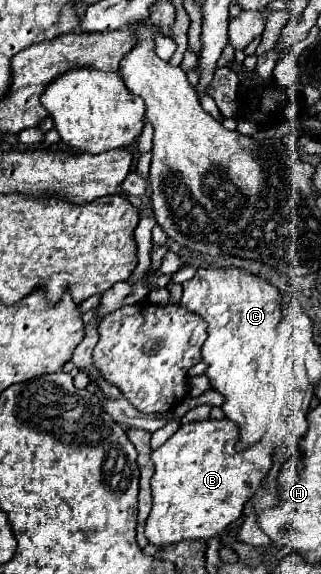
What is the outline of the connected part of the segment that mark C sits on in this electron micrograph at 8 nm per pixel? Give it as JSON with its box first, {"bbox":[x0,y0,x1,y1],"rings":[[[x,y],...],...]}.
{"bbox":[181,268,283,448],"rings":[[[199,268],[195,276],[187,282],[183,282],[183,296],[181,306],[185,306],[189,312],[199,314],[209,324],[209,336],[203,344],[203,362],[209,364],[207,376],[211,382],[211,388],[221,392],[225,396],[223,412],[229,420],[239,424],[241,428],[241,440],[239,448],[247,448],[253,442],[261,440],[261,436],[267,432],[271,406],[275,402],[275,390],[269,380],[269,358],[271,358],[271,346],[275,342],[277,324],[281,320],[281,308],[283,298],[281,292],[267,282],[265,278],[247,272],[245,268]]]}

